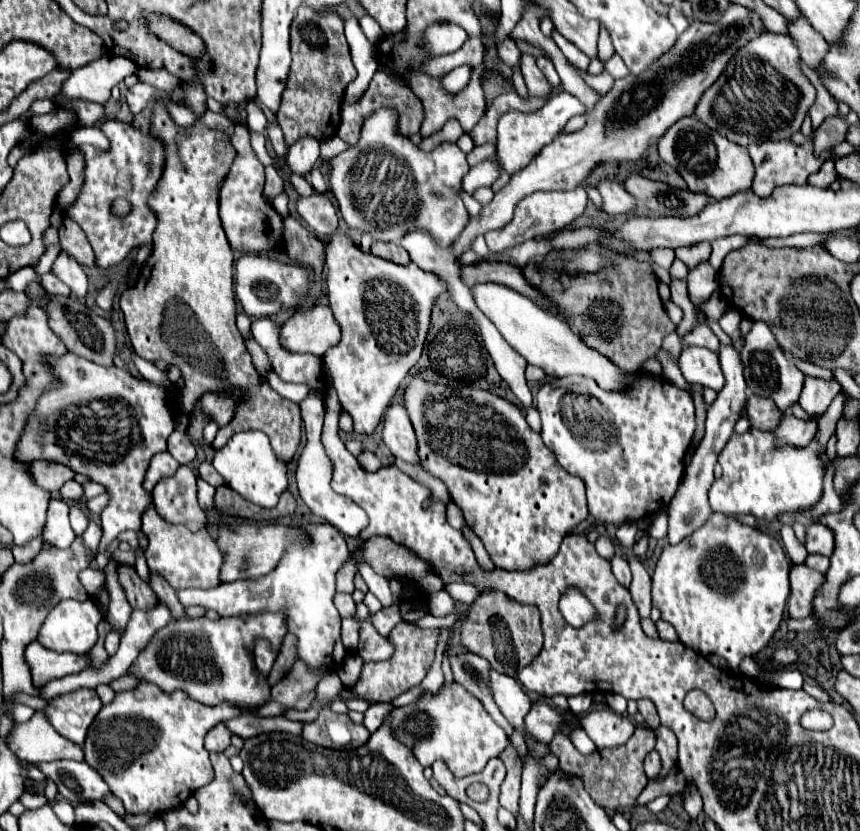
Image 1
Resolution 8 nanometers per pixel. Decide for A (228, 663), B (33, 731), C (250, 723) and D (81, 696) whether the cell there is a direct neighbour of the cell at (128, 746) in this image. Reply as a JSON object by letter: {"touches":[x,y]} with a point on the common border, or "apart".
{"A":{"touches":[191,696]},"B":{"touches":[83,753]},"C":{"touches":[233,717]},"D":{"touches":[90,725]}}

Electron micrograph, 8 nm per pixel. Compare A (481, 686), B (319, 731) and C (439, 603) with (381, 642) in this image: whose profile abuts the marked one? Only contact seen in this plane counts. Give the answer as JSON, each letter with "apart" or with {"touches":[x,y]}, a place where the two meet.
{"A":"apart","B":"apart","C":"apart"}

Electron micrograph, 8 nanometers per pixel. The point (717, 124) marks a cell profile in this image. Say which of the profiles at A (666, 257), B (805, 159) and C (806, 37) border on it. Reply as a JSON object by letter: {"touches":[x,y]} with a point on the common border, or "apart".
{"A":"apart","B":{"touches":[768,140]},"C":{"touches":[795,44]}}

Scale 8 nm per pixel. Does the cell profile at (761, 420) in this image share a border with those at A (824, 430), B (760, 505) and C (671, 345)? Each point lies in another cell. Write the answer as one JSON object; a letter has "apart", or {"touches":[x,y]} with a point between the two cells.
{"A":"apart","B":{"touches":[761,430]},"C":"apart"}

